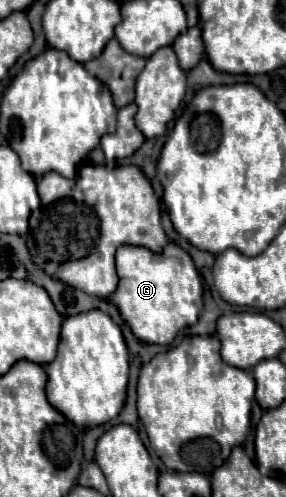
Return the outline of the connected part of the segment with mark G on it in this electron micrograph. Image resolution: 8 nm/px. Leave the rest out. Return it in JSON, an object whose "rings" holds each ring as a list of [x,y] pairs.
{"rings":[[[169,242],[161,252],[153,252],[149,248],[143,246],[131,246],[131,244],[123,244],[117,248],[117,276],[119,276],[119,286],[113,292],[113,296],[109,298],[121,312],[123,320],[131,326],[133,334],[141,340],[141,342],[149,342],[149,344],[171,344],[175,340],[175,336],[185,328],[197,322],[199,312],[203,308],[203,284],[201,284],[201,276],[191,260],[191,256],[177,246],[175,242]]]}

